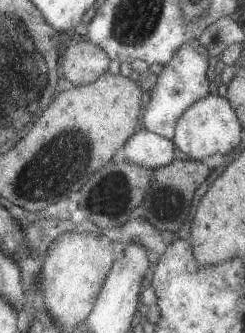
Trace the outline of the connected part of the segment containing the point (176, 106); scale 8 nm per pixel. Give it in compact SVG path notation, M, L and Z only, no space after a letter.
M199 39L188 41L182 45L173 57L163 66L157 76L157 85L152 89L151 97L141 116L142 127L168 140L173 137L178 119L195 102L209 95L206 70L210 66L208 50L200 44Z

